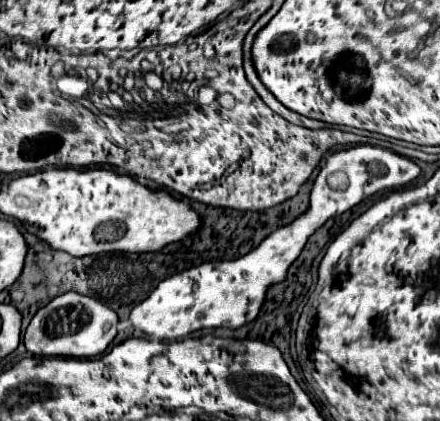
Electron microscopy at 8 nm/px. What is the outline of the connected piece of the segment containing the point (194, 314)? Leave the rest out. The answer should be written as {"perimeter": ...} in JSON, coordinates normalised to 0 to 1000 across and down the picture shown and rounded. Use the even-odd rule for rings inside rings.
{"perimeter":[[[805,347],[750,366],[727,399],[709,456],[700,499],[668,527],[609,556],[586,589],[541,618],[464,622],[395,656],[382,656],[359,684],[295,741],[305,779],[323,784],[345,808],[423,803],[436,789],[468,779],[545,779],[573,765],[605,708],[609,679],[650,660],[650,641],[682,608],[700,565],[755,513],[782,508],[827,470],[873,447],[909,447],[936,432],[955,413],[955,399],[923,371],[886,361],[864,347]],[[755,428],[782,428],[782,437],[755,442]]]}

